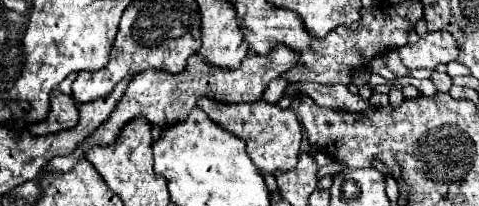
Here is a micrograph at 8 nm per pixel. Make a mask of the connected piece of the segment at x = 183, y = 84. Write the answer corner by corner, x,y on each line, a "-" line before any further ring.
279,43
269,55
249,53
249,57
243,59
239,69
213,67
213,65
205,63
199,55
193,55
189,59
189,65
177,75
173,75
169,71
143,71
141,75
135,75
131,79
125,95
121,97
121,101
113,109
111,117
95,129
95,133
89,137
87,143
89,145
111,145
117,139
123,125
139,115
147,117
153,125
159,125
161,129
165,129
167,125
177,123
179,119
185,119
201,95
215,97
225,103
227,101
229,103
259,101
263,97
269,81
281,77
285,71
289,71
293,65
297,65
297,61
299,61
299,55
293,49

